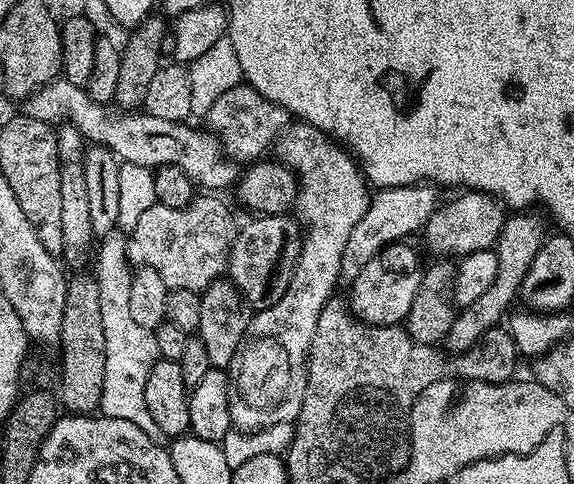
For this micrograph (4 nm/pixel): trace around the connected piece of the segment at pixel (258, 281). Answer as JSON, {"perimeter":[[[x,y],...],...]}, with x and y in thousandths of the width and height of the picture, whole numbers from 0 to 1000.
{"perimeter":[[[500,442],[446,444],[425,471],[422,465],[411,477],[409,498],[395,535],[394,568],[415,595],[425,620],[432,624],[451,620],[448,624],[451,636],[467,636],[481,628],[497,607],[510,574],[510,558],[526,506],[528,479],[519,452]]]}

